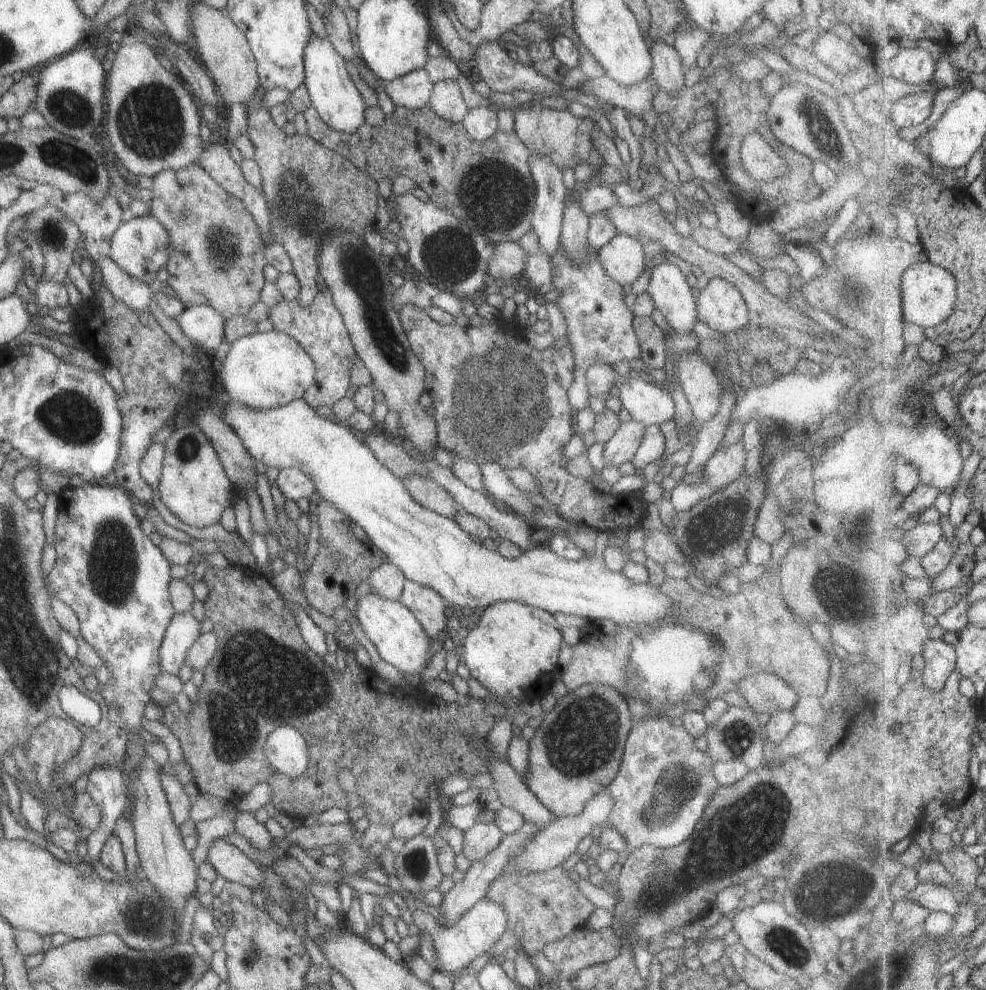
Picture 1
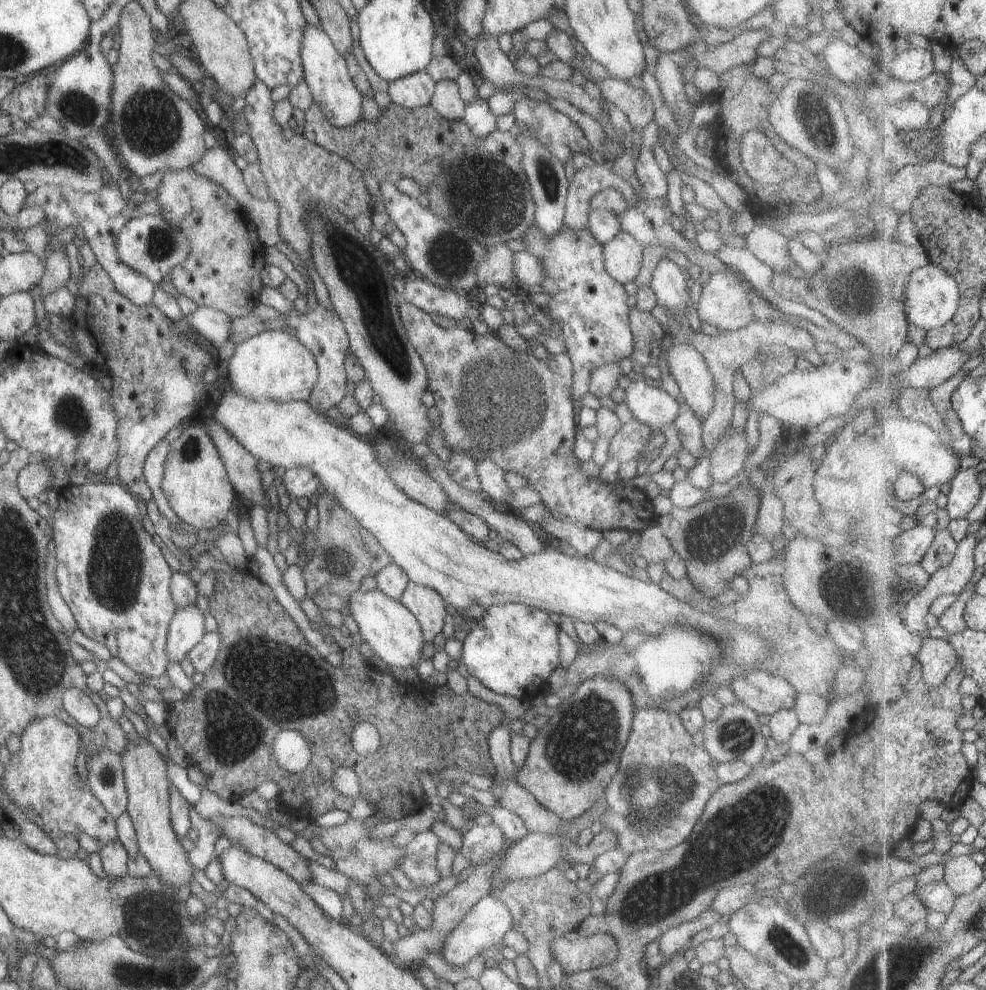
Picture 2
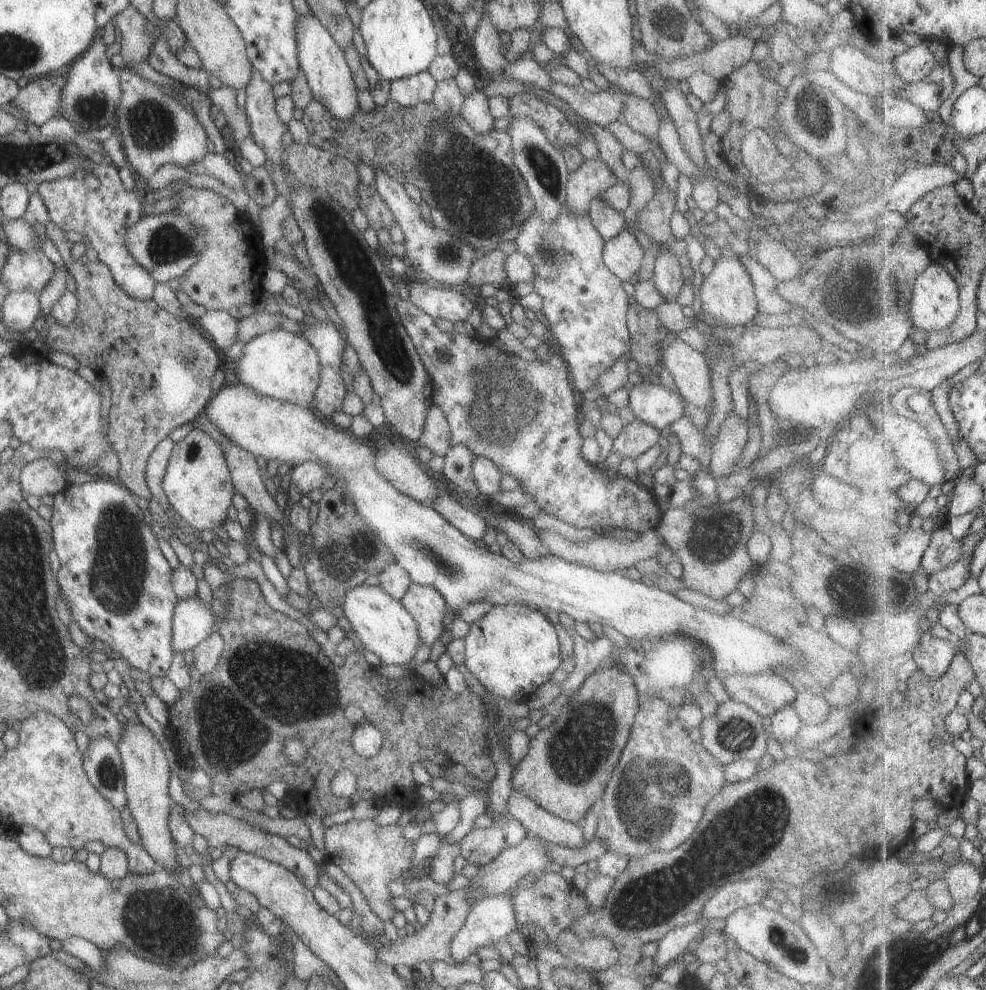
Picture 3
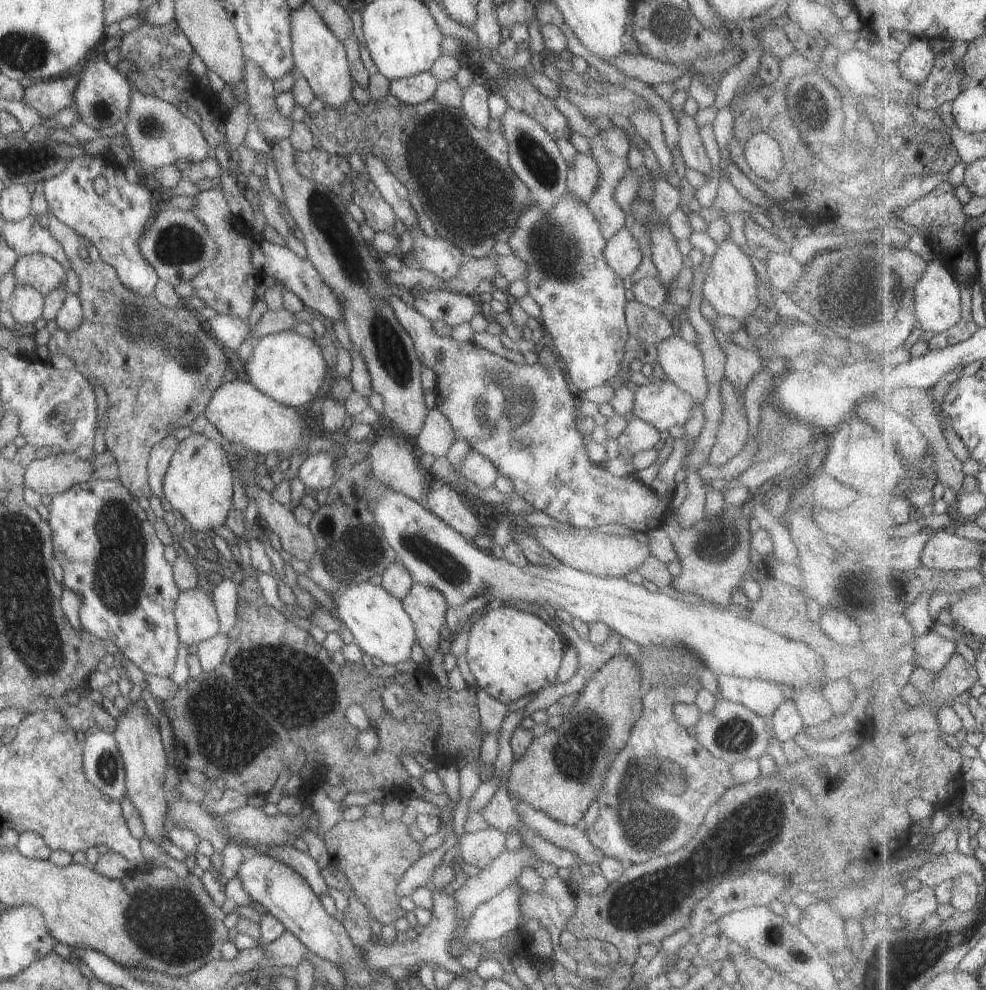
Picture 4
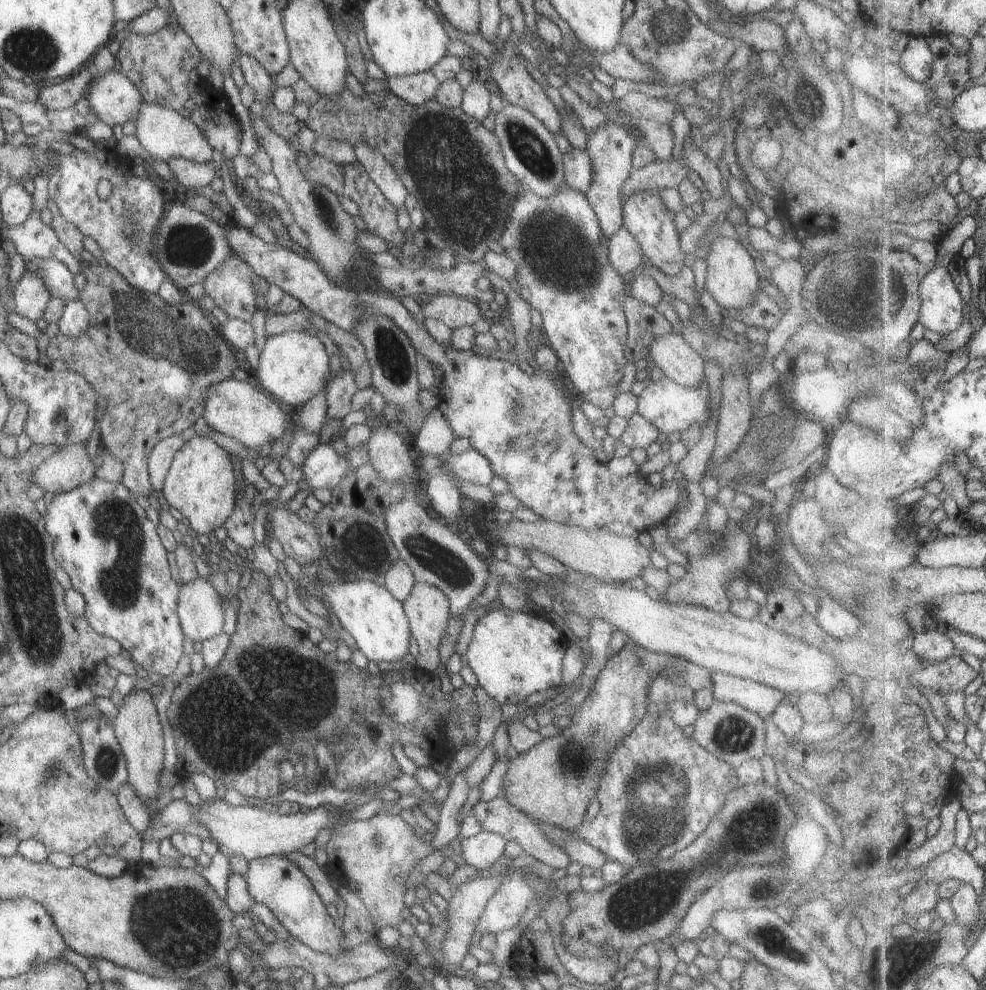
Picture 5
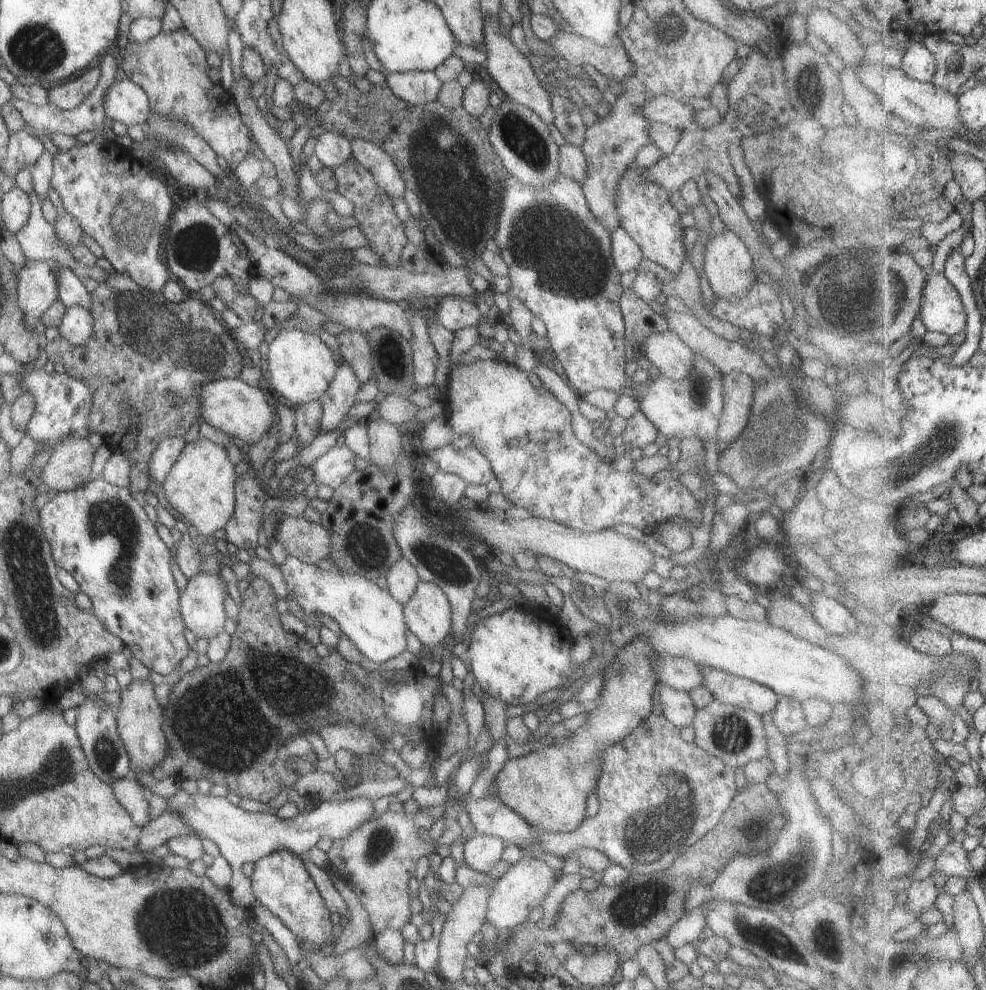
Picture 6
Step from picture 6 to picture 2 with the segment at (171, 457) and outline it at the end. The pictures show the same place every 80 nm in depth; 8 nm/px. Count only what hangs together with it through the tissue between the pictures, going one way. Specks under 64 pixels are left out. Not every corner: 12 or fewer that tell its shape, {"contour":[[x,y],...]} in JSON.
{"contour":[[159,441],[147,453],[142,477],[158,511],[171,529],[195,530],[170,509],[160,487],[170,444]]}

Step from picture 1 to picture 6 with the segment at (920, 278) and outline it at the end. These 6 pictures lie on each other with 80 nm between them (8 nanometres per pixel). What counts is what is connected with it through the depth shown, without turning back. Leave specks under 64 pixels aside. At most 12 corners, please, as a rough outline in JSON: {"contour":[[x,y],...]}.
{"contour":[[944,272],[929,276],[920,312],[928,330],[952,337],[967,309]]}

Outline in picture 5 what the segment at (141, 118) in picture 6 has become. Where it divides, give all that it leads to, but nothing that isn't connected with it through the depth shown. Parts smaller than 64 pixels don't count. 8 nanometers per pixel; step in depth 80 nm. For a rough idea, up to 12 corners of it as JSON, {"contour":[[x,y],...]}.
{"contour":[[125,75],[94,76],[86,104],[96,120],[122,125],[142,96]]}

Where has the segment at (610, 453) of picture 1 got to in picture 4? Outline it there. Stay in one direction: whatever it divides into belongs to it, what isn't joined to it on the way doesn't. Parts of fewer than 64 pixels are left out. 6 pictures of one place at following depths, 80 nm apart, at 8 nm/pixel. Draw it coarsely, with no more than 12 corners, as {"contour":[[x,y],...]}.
{"contour":[[632,416],[615,440],[632,457],[651,449],[656,428]]}

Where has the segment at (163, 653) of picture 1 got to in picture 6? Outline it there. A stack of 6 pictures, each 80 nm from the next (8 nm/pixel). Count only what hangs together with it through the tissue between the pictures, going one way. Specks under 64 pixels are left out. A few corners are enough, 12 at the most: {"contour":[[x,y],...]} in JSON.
{"contour":[[199,571],[181,592],[184,628],[195,638],[222,631],[227,588]]}

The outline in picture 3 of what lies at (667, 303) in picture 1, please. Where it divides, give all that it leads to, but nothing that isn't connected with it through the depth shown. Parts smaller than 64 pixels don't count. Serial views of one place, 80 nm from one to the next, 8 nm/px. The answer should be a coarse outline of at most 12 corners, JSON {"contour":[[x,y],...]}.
{"contour":[[660,246],[650,277],[664,302],[686,287],[677,257]]}

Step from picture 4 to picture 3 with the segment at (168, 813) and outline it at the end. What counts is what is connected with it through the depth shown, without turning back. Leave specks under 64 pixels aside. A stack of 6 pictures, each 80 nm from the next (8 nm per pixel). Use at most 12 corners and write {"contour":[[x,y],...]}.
{"contour":[[201,808],[182,819],[210,849],[235,846],[292,872],[305,888],[319,867],[284,837]]}

